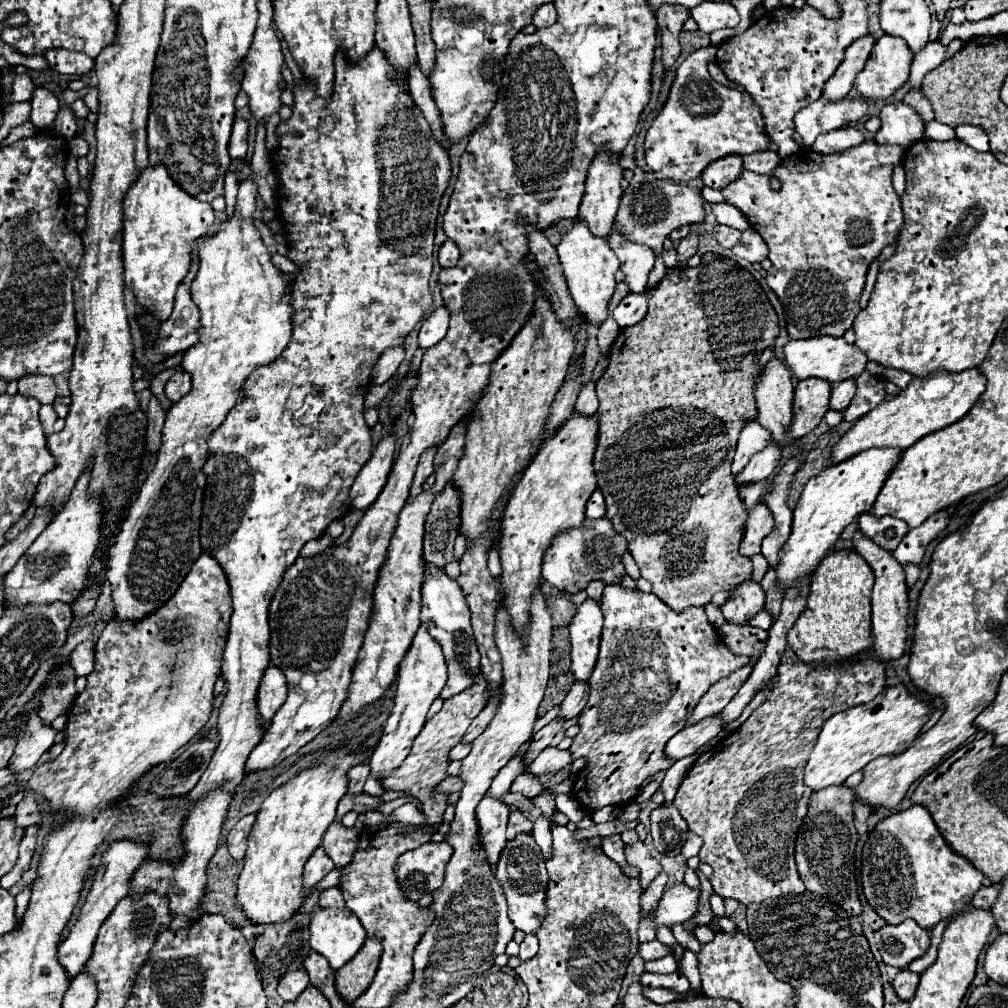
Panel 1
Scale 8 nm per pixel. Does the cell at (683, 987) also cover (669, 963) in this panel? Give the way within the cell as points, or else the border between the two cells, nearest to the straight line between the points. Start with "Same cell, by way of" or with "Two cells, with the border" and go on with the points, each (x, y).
Two cells, with the border (646, 970), (650, 971), (651, 973), (662, 975), (672, 975), (674, 972), (679, 971)

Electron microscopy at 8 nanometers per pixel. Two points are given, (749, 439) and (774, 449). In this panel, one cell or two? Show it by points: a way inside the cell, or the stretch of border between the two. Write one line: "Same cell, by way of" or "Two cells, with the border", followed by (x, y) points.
Two cells, with the border (738, 480), (739, 475), (744, 470), (745, 465), (752, 459), (752, 456), (768, 447), (768, 444), (772, 444), (773, 441)

